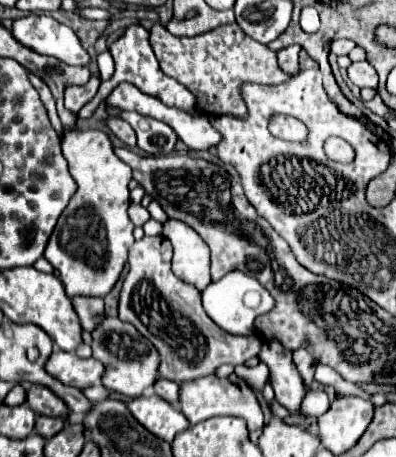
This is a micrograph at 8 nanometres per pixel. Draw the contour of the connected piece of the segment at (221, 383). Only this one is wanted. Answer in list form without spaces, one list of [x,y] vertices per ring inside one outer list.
[[[232,374],[228,378],[206,376],[206,378],[198,378],[198,380],[182,384],[178,404],[190,424],[198,424],[198,422],[202,422],[206,418],[214,418],[214,416],[238,416],[248,422],[250,430],[264,426],[264,412],[260,408],[256,394],[236,374]]]

